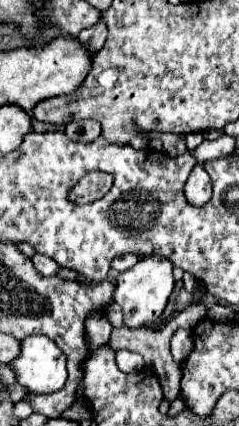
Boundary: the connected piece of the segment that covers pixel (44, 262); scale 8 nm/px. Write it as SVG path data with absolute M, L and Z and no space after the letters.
M35 254L31 260L33 260L33 266L37 268L37 272L43 274L43 276L53 276L53 274L57 274L57 270L59 270L59 266L53 262L53 258Z

